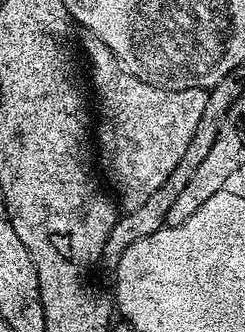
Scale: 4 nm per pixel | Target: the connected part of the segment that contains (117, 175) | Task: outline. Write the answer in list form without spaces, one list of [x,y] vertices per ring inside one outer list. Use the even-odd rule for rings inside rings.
[[[95,40],[89,41],[89,43],[88,62],[92,65],[92,86],[90,82],[90,90],[91,93],[92,90],[96,93],[96,102],[94,98],[94,146],[98,151],[98,162],[99,165],[100,162],[104,165],[104,174],[108,177],[109,184],[112,185],[113,191],[111,190],[111,193],[114,195],[119,209],[127,212],[134,208],[142,208],[142,204],[146,204],[146,200],[152,195],[152,193],[158,192],[158,188],[162,188],[162,184],[166,184],[166,176],[170,176],[170,172],[174,172],[174,168],[178,166],[178,160],[180,160],[183,153],[186,152],[186,147],[190,144],[190,140],[194,136],[194,128],[198,126],[198,120],[202,118],[202,112],[205,111],[208,91],[199,90],[198,88],[186,88],[185,90],[162,90],[159,87],[151,86],[148,82],[142,82],[132,74],[121,69],[116,61],[116,57],[108,51],[104,44]]]

